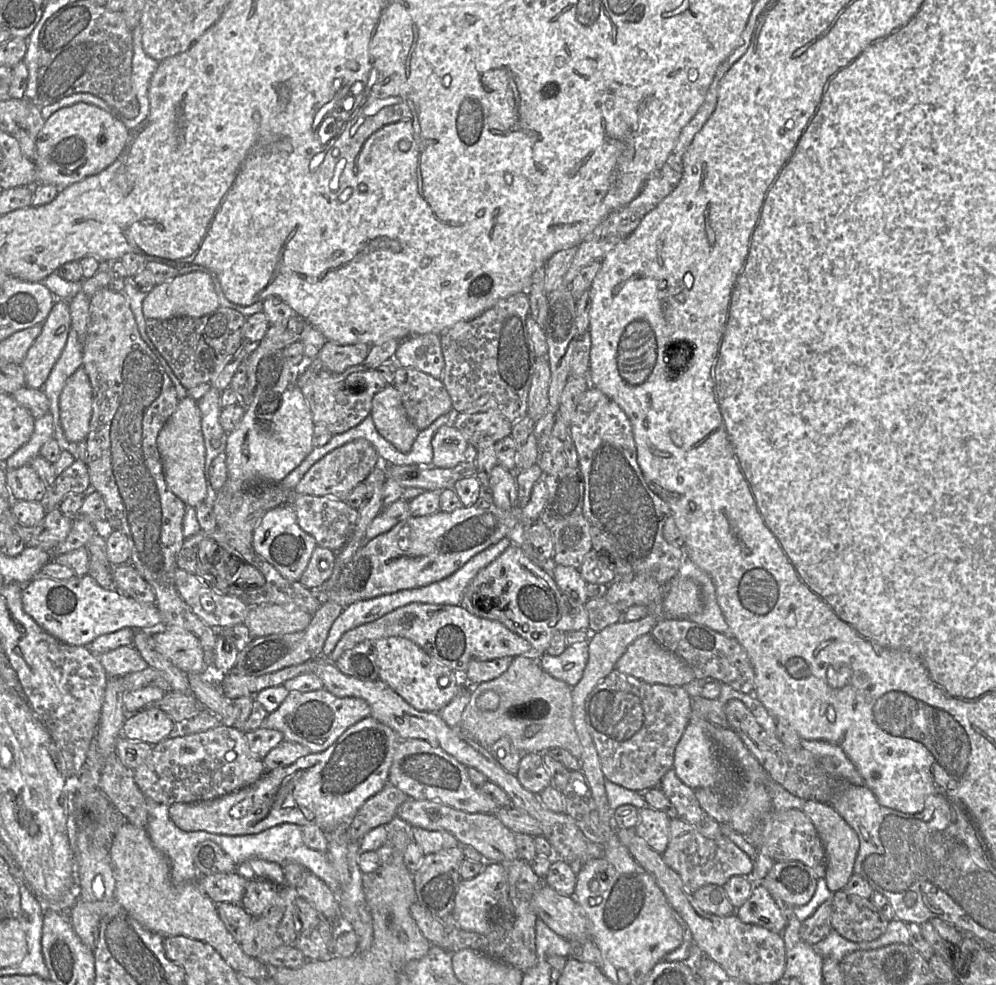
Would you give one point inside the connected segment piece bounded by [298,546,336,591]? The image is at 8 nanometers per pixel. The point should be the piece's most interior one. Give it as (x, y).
(320, 567)

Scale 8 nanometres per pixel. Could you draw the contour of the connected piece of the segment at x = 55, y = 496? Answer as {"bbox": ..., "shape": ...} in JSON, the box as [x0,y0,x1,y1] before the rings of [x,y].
{"bbox":[40,460,90,510],"shape":[[[76,460],[56,478],[51,487],[46,488],[45,495],[40,503],[47,510],[57,508],[67,495],[84,494],[90,486],[86,462]]]}

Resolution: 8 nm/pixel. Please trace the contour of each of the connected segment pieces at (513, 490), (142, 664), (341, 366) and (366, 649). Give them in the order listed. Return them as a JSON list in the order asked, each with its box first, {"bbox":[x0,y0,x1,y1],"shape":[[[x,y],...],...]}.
[{"bbox":[489,465,518,510],"shape":[[[501,465],[492,470],[489,482],[489,491],[497,507],[503,510],[512,510],[518,506],[516,473]]]},{"bbox":[98,646,149,678],"shape":[[[121,646],[98,656],[108,678],[121,677],[146,669],[149,665],[134,646]]]},{"bbox":[316,341,371,374],"shape":[[[327,341],[319,351],[316,360],[322,369],[340,374],[349,367],[363,363],[370,348],[371,346],[365,343],[341,345]]]},{"bbox":[335,641,379,679],"shape":[[[364,641],[345,651],[335,664],[342,673],[357,679],[379,679],[377,650],[375,644],[370,641]]]}]

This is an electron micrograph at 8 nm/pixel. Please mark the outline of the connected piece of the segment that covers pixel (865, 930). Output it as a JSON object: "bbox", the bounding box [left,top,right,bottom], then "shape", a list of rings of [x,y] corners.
{"bbox":[831,890,886,942],"shape":[[[843,890],[832,895],[831,925],[842,937],[853,942],[870,942],[886,931],[886,921],[868,898]]]}

